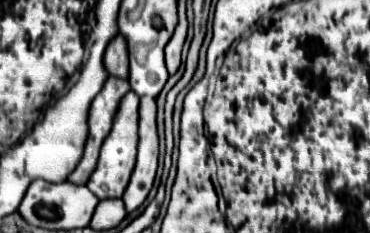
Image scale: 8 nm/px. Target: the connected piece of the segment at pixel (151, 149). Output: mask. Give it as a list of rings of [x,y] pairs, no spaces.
[[[140,98],[140,142],[138,160],[130,184],[122,196],[126,210],[136,210],[148,196],[158,168],[158,128],[156,128],[156,98]]]

